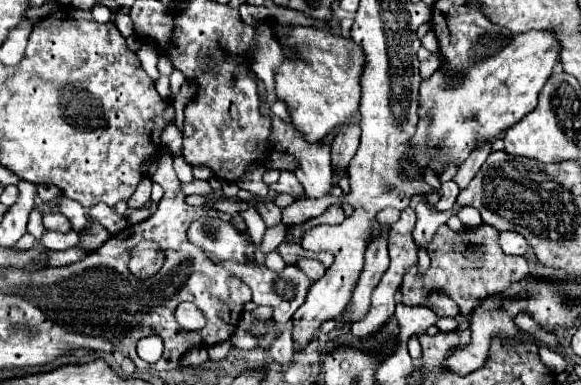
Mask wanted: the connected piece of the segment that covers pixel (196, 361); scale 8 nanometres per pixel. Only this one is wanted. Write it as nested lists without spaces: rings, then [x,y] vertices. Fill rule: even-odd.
[[[205,346],[193,348],[191,350],[192,351],[189,351],[183,356],[183,361],[181,361],[181,363],[185,363],[185,367],[190,367],[192,365],[198,366],[209,360]]]

